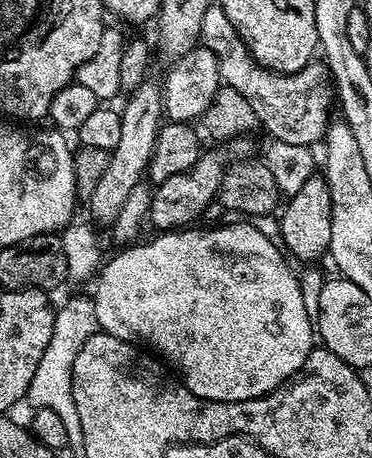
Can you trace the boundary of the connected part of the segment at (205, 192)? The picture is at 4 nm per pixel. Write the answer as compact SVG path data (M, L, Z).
M249 136L233 137L230 141L219 144L218 149L207 148L201 157L188 167L188 171L180 171L180 175L172 175L172 179L164 179L164 183L154 185L150 195L149 224L155 225L158 231L184 229L195 224L194 221L206 208L215 204L218 189L227 169L235 161L244 161L255 156L254 145Z

